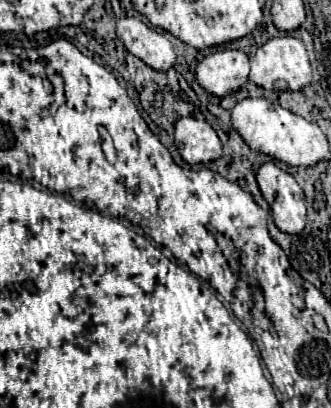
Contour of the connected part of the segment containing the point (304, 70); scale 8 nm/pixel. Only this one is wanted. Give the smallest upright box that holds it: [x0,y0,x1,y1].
[250,35,312,91]

